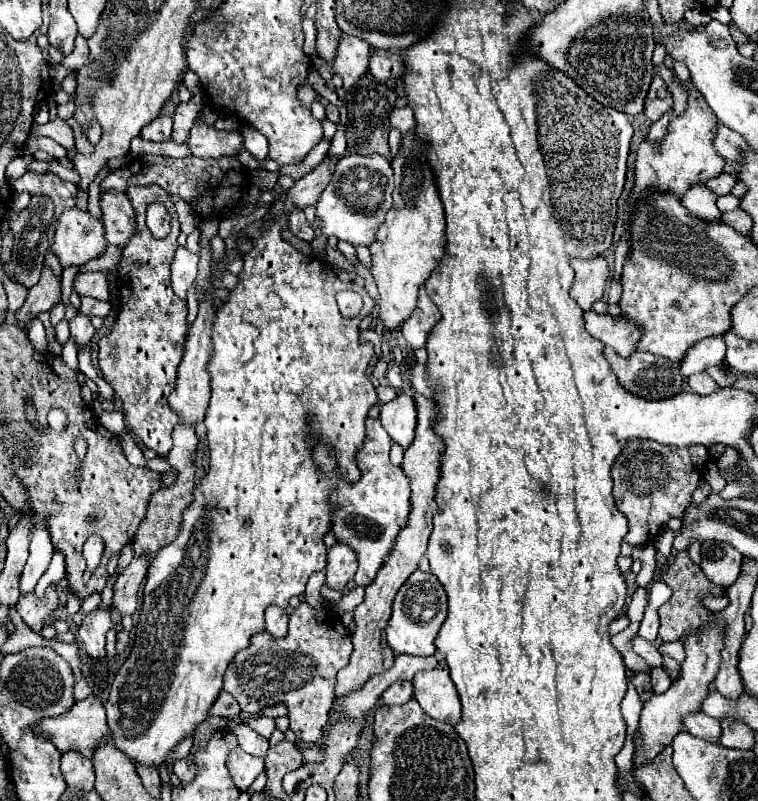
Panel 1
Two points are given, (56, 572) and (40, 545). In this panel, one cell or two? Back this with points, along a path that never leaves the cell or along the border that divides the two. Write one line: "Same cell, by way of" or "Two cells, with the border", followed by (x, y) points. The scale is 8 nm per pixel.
Two cells, with the border (34, 593), (35, 587), (37, 586), (39, 579), (45, 574), (45, 571), (47, 571), (47, 569), (49, 568), (55, 551)

